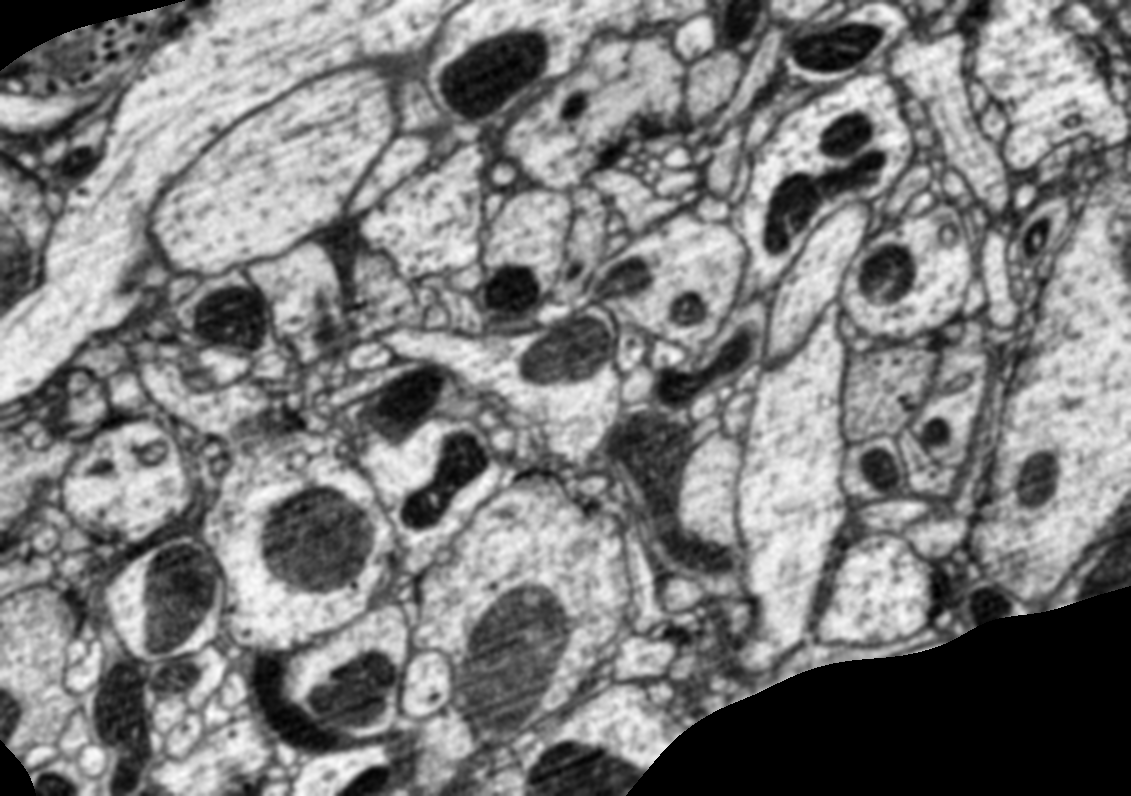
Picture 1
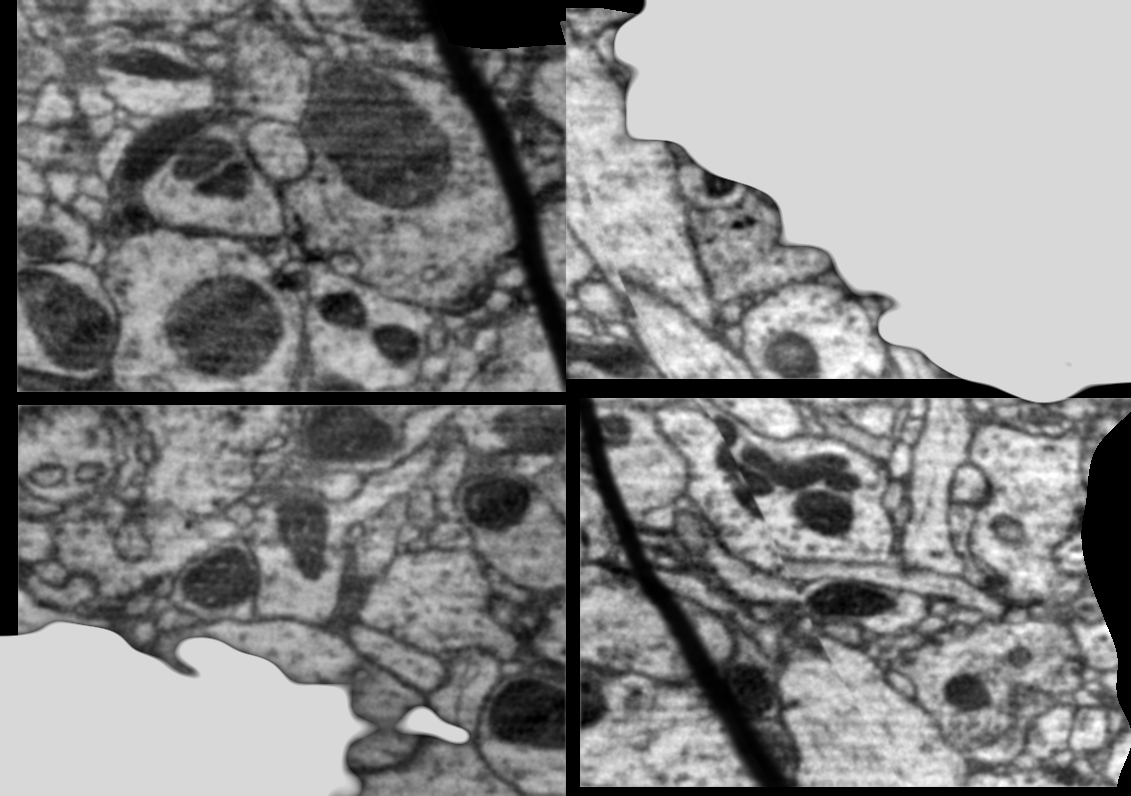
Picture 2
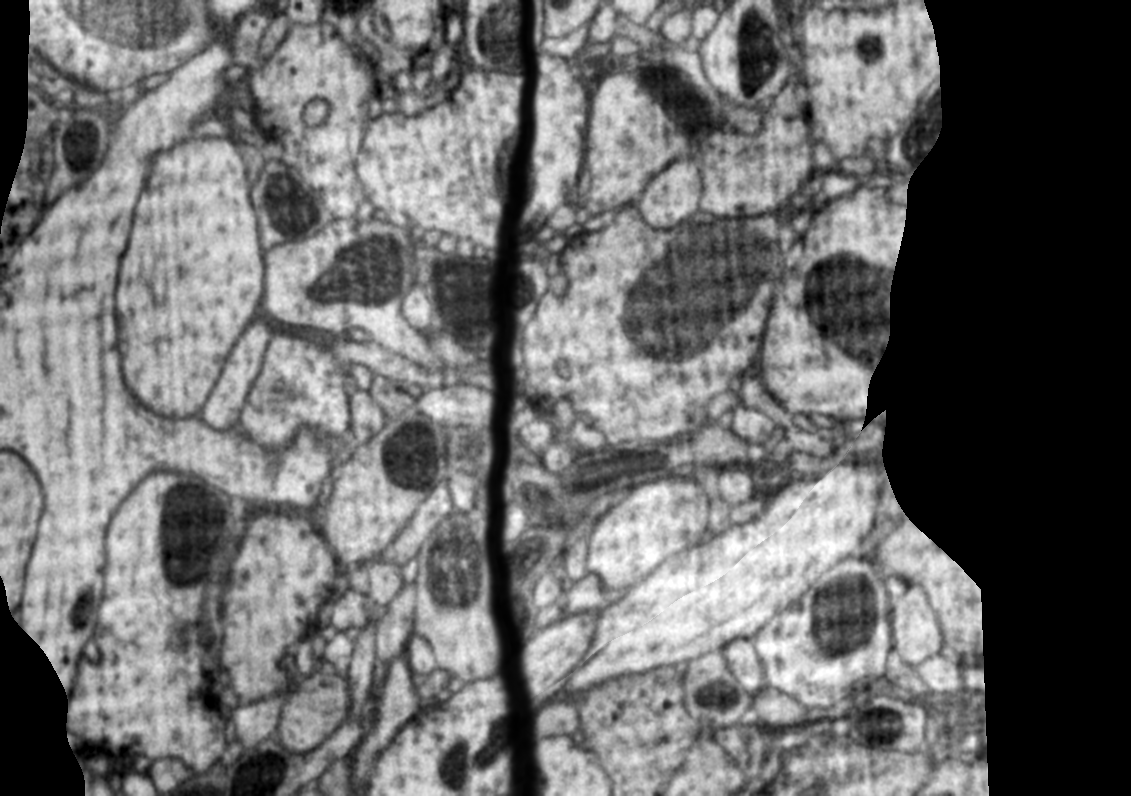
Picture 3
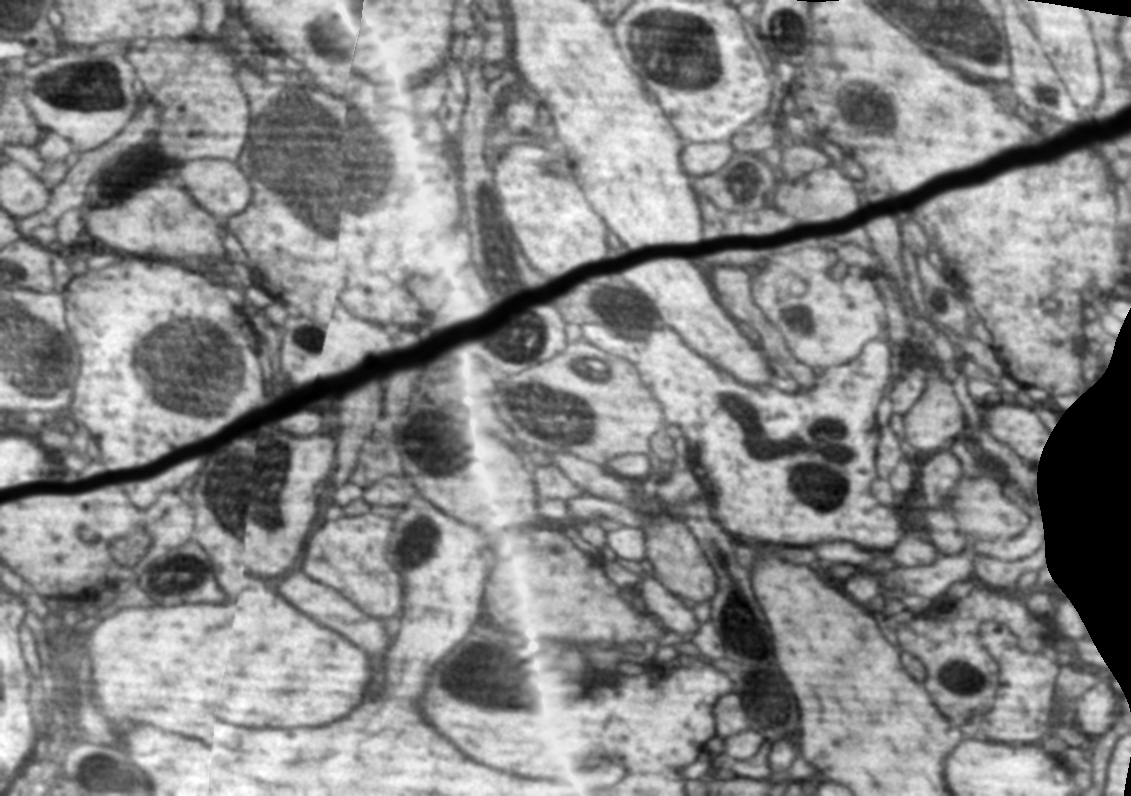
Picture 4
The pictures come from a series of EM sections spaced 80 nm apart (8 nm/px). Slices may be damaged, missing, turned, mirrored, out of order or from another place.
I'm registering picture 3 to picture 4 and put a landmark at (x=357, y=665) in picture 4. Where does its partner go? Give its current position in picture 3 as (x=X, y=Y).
(x=189, y=391)

